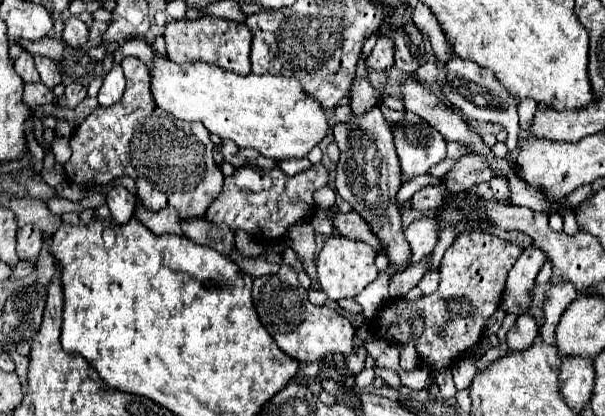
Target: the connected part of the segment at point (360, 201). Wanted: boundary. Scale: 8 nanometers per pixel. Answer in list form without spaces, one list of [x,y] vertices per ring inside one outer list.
[[[379,107],[367,109],[361,117],[353,117],[347,123],[337,123],[333,127],[335,143],[341,149],[337,161],[335,191],[353,205],[353,209],[369,223],[373,233],[383,241],[385,255],[389,261],[405,265],[411,255],[411,247],[403,237],[399,207],[395,205],[395,193],[401,187],[399,159],[393,147],[391,123],[383,117]]]

